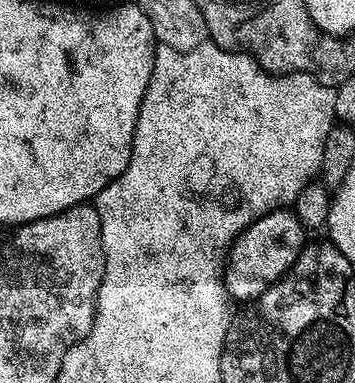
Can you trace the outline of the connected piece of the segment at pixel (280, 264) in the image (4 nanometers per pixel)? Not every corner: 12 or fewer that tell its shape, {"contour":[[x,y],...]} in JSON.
{"contour":[[295,211],[267,212],[232,243],[224,284],[251,302],[306,243]]}

